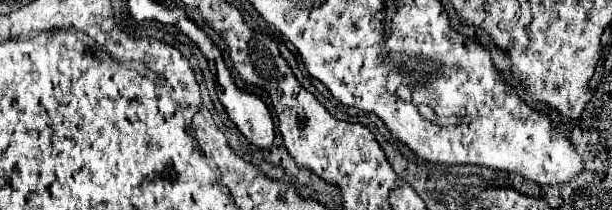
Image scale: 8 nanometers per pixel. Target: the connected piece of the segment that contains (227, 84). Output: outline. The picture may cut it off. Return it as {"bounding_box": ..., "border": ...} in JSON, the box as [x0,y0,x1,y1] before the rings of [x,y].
{"bounding_box":[191,30,275,150],"border":[[[197,30],[191,40],[193,40],[193,42],[199,46],[199,50],[205,54],[205,58],[207,58],[207,62],[209,62],[209,68],[213,68],[211,74],[213,74],[215,80],[215,88],[219,100],[225,112],[227,112],[227,116],[233,120],[233,124],[239,128],[239,132],[247,138],[247,142],[249,142],[251,146],[257,146],[257,148],[261,148],[261,150],[269,150],[269,148],[273,146],[275,132],[273,132],[273,118],[271,118],[271,112],[269,112],[269,108],[265,106],[265,102],[263,102],[261,98],[253,96],[253,94],[245,94],[245,92],[237,90],[237,86],[235,86],[229,70],[227,70],[225,64],[223,64],[221,52],[219,52],[219,50],[215,48],[215,44],[205,36],[205,32],[199,32],[199,30]]]}

